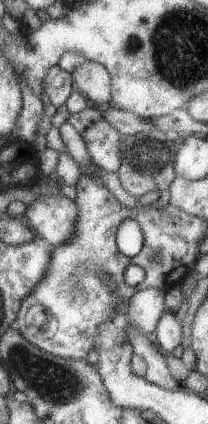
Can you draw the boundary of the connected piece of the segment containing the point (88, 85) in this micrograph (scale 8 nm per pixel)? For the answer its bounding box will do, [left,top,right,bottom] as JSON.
[71,60,111,108]

